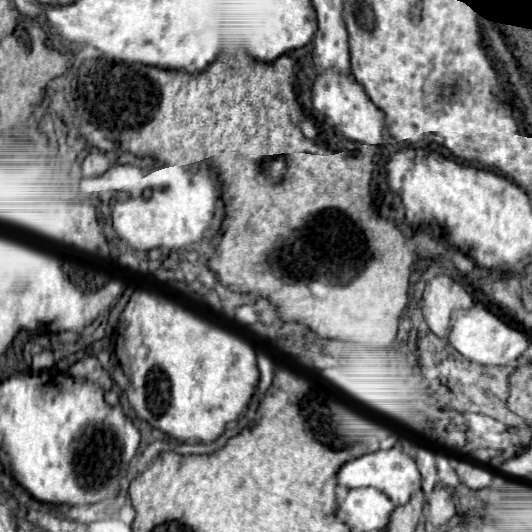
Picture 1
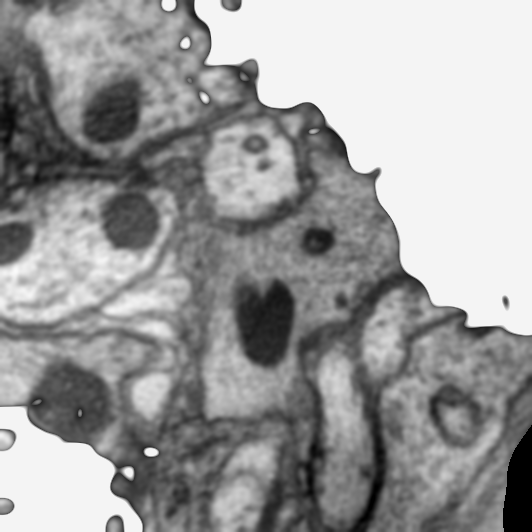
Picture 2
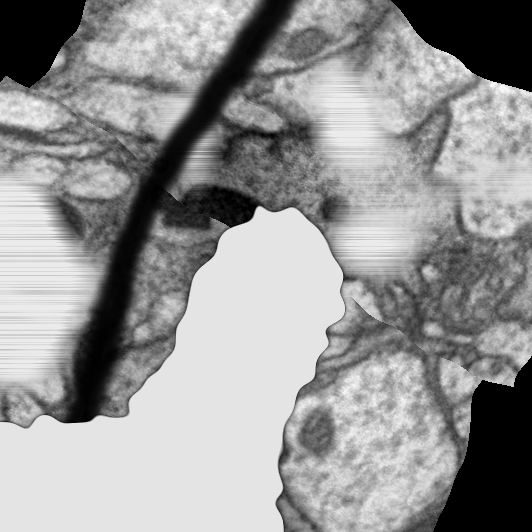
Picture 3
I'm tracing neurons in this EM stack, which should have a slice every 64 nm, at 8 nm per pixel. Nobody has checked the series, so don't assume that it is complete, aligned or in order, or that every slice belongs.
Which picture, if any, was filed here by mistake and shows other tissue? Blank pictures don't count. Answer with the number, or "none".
none

